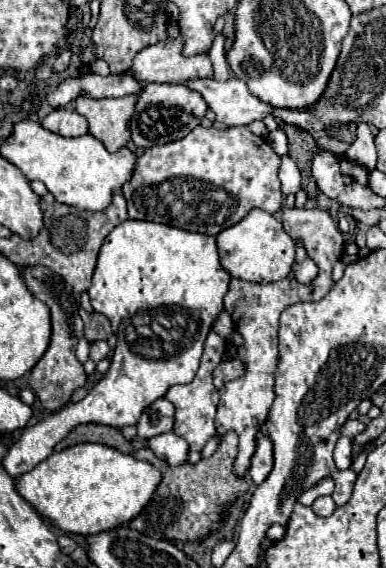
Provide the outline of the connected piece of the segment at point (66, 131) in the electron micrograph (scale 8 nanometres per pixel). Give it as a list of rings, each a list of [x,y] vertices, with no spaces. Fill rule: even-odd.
[[[64,108],[52,110],[42,120],[42,126],[46,130],[50,130],[54,134],[60,134],[60,136],[66,136],[66,138],[78,138],[78,136],[84,136],[88,132],[86,118],[80,116],[74,110],[64,110]]]

